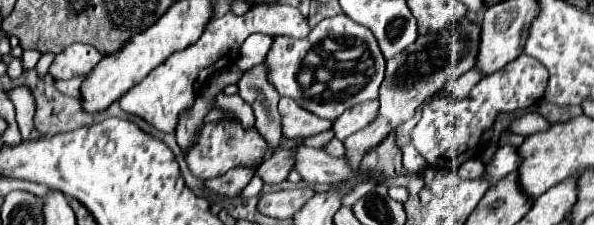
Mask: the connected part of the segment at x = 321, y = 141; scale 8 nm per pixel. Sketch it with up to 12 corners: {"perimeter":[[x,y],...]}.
{"perimeter":[[332,129],[305,138],[303,142],[313,148],[325,148],[334,138]]}

